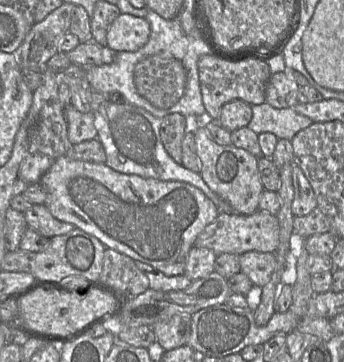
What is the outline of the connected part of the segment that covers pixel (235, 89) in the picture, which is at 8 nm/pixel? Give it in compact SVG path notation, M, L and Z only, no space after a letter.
M211 54L201 56L197 64L202 101L212 120L218 120L222 106L233 100L242 100L250 105L266 102L266 86L271 77L269 64L257 59L229 62Z

